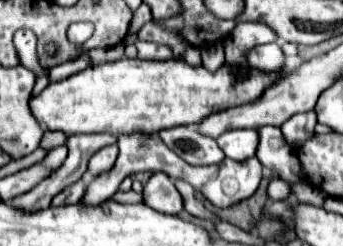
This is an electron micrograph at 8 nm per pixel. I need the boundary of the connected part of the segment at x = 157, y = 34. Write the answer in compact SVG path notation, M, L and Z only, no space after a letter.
M149 21L149 23L145 23L141 27L139 39L161 43L161 45L169 45L173 49L175 59L183 59L185 41L181 41L181 37L177 37L177 33L169 33L169 29L161 29L161 25L157 25L155 21Z

